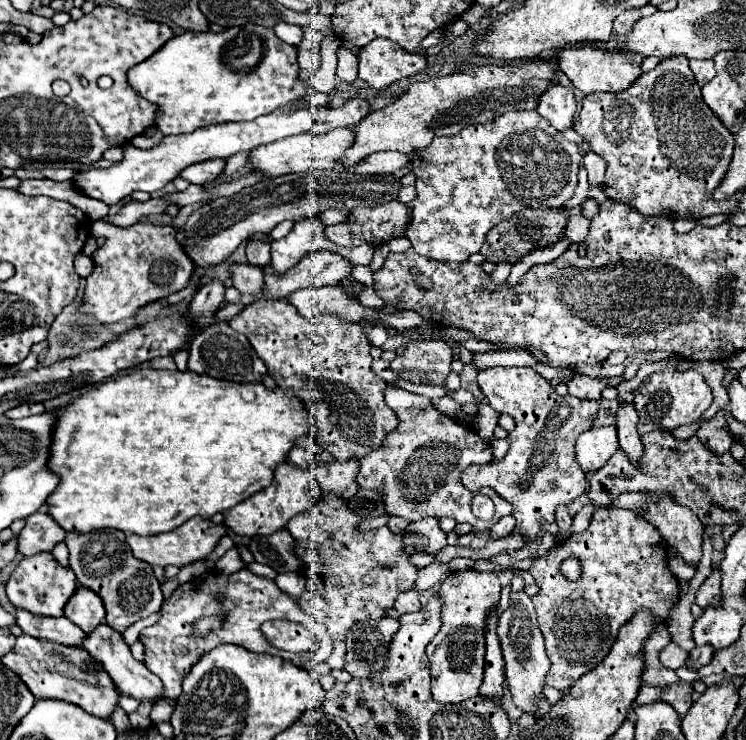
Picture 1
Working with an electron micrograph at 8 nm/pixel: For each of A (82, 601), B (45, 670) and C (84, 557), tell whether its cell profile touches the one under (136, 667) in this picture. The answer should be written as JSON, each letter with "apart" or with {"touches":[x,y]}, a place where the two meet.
{"A":{"touches":[95,627]},"B":{"touches":[113,680]},"C":{"touches":[112,628]}}

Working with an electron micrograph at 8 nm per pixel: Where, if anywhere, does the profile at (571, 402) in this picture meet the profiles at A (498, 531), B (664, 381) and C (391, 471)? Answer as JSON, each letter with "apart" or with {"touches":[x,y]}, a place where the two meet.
{"A":{"touches":[515,518]},"B":"apart","C":{"touches":[485,486]}}

